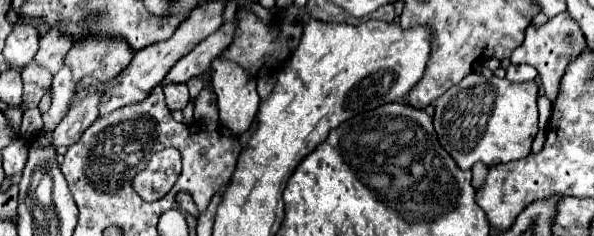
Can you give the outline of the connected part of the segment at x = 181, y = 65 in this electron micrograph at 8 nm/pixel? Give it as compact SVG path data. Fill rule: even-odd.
M233 21L221 25L221 29L217 29L209 39L201 41L191 53L187 53L185 57L181 57L171 71L165 75L165 79L161 81L161 85L169 85L169 83L187 83L191 77L197 77L201 73L205 73L209 69L209 63L213 57L219 57L223 53L223 49L227 49L233 41Z

